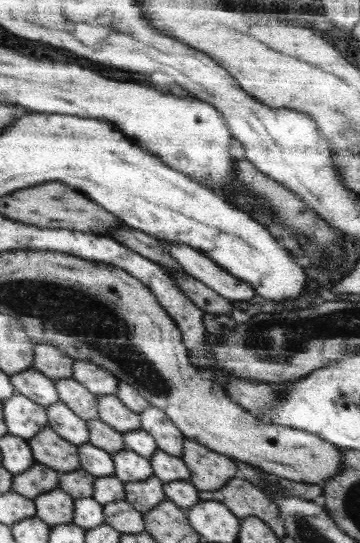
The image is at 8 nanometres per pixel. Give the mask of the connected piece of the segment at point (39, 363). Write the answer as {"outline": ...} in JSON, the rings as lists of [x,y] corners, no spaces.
{"outline":[[[39,343],[32,347],[34,350],[34,359],[32,367],[40,371],[44,376],[54,381],[60,378],[72,379],[72,358],[64,354],[58,348]]]}

